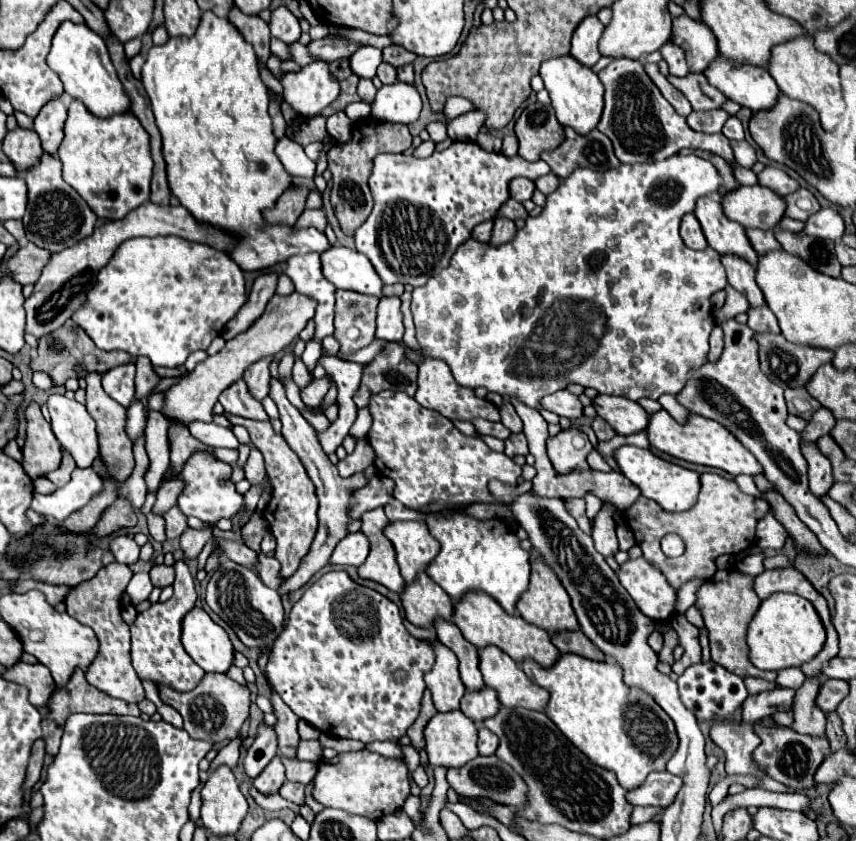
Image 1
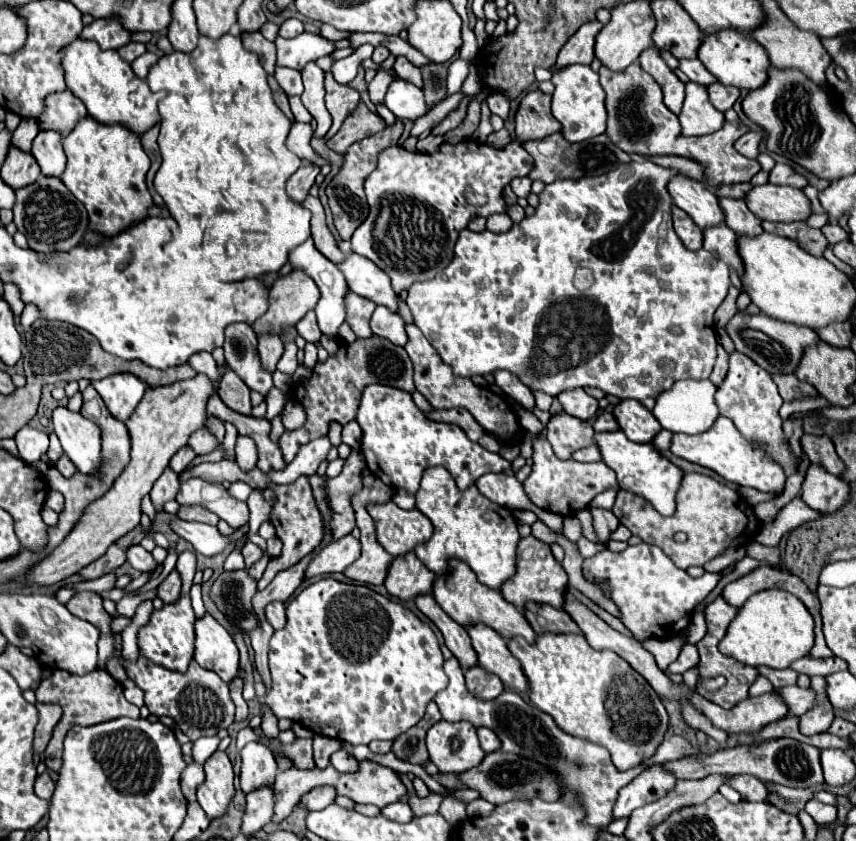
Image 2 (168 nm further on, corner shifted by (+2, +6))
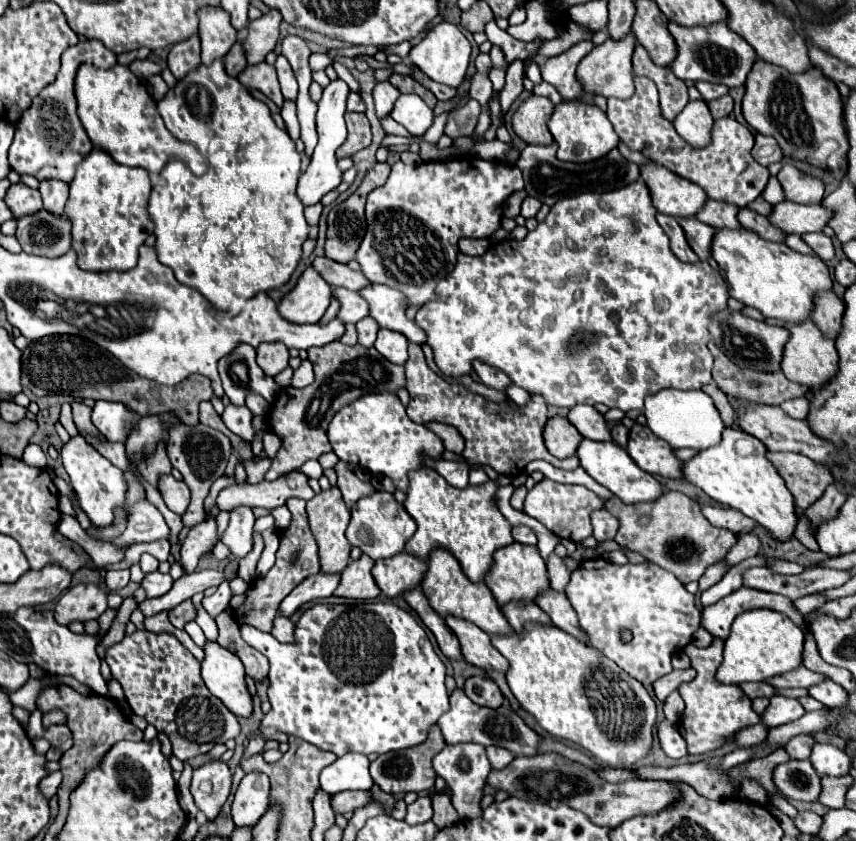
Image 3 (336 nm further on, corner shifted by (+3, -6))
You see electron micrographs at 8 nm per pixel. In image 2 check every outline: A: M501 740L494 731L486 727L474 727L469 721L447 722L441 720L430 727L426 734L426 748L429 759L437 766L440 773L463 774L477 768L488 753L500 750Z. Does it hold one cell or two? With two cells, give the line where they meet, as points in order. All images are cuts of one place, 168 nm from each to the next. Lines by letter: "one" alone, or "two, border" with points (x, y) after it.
A: two, border (477, 728), (476, 732), (480, 748), (485, 754)

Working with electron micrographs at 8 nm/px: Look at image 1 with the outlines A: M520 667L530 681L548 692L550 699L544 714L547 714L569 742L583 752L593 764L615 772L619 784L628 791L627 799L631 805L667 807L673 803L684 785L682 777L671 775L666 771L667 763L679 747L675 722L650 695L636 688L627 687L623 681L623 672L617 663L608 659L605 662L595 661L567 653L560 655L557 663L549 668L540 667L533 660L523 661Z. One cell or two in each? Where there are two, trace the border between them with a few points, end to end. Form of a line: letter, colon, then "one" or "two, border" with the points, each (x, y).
A: two, border (665, 770), (653, 771), (640, 786), (628, 792)

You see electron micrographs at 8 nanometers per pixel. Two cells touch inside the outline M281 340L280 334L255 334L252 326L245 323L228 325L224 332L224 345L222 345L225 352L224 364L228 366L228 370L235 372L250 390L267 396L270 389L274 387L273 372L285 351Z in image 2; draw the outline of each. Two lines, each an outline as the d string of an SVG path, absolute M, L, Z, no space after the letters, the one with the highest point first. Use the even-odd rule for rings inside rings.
M245 323L231 324L224 332L224 364L235 372L250 390L267 396L273 388L273 372L263 368L257 352L258 334Z
M258 334L257 352L263 368L267 371L274 372L276 370L276 365L285 351L284 343L281 340L280 334Z

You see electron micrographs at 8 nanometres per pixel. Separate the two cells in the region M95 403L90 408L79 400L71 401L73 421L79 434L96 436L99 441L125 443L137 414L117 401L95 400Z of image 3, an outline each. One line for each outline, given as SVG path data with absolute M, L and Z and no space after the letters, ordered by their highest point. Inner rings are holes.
M79 400L71 401L73 421L78 428L79 434L85 433L91 436L96 436L99 441L107 441L105 437L98 431L91 420L92 408L87 407Z
M95 400L95 403L91 413L93 425L107 441L125 443L137 414L117 401Z

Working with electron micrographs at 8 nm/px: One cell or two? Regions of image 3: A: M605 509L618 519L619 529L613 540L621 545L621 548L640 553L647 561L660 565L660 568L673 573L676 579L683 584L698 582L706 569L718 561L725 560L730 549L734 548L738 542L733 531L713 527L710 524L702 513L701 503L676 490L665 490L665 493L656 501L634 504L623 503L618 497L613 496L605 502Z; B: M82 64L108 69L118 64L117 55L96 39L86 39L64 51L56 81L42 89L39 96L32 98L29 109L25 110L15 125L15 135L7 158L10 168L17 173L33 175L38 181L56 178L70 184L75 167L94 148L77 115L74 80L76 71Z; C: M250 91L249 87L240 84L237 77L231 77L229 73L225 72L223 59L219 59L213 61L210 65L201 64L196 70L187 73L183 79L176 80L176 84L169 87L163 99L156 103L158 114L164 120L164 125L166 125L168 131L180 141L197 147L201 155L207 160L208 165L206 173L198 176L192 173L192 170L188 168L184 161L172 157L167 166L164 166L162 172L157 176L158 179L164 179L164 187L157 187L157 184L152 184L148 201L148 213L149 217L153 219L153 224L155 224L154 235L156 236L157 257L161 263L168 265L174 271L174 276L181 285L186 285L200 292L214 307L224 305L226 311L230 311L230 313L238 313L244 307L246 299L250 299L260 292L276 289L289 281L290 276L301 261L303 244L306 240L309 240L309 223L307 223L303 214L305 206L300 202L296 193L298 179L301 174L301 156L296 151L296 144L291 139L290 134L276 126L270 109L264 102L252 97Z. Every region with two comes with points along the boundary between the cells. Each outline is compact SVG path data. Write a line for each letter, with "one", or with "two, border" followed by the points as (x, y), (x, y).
A: one
B: one
C: one

